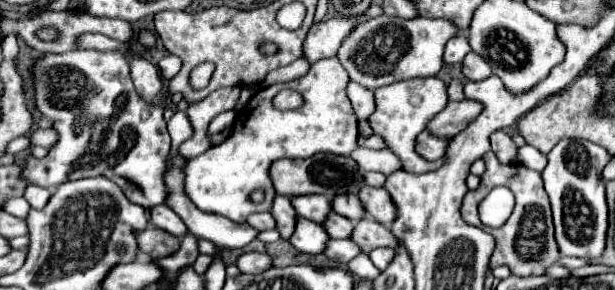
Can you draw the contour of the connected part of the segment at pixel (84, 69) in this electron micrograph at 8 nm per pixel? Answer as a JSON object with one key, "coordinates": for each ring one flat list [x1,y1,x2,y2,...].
{"coordinates":[[96,50,46,54,34,66,34,86,36,106,54,122,60,140,46,158,26,158,22,176,28,182,54,188,70,180,104,176,114,180,130,202,146,210,164,204,162,166,170,152,164,110,136,94,122,54]]}

